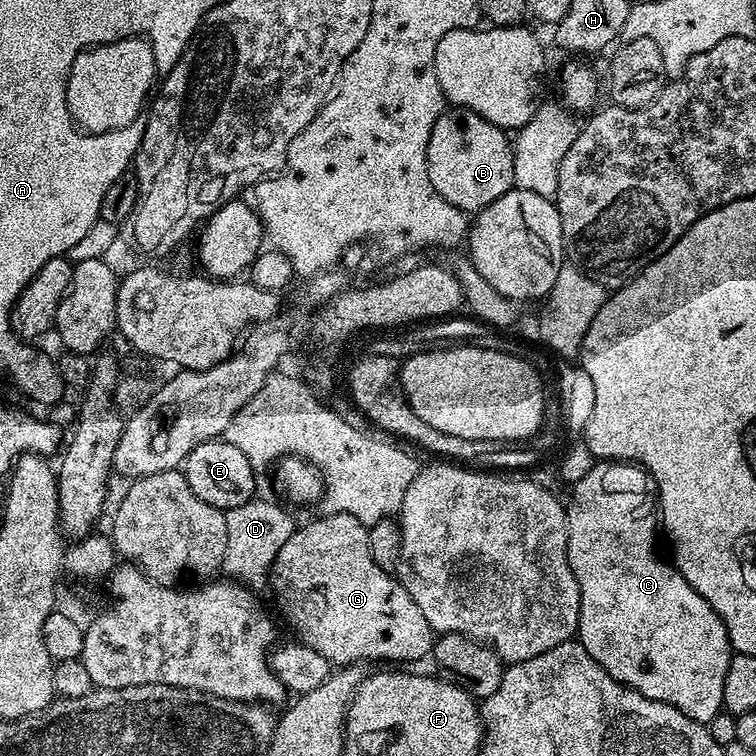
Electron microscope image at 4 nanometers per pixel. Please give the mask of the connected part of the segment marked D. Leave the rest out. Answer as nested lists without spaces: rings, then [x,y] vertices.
[[[250,499],[242,506],[234,506],[224,512],[226,554],[222,569],[223,575],[256,590],[260,590],[263,584],[265,587],[266,577],[271,573],[272,564],[278,558],[278,550],[286,546],[290,534],[294,534],[298,527],[297,521],[292,521],[291,514],[287,512],[289,511],[287,507],[260,499]]]

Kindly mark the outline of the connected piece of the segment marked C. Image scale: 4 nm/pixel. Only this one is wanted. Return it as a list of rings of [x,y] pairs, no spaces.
[[[596,462],[581,481],[571,485],[570,490],[572,490],[572,501],[567,501],[566,504],[568,561],[574,570],[574,578],[578,578],[580,583],[580,626],[578,629],[580,644],[586,650],[586,654],[590,654],[590,658],[594,658],[594,662],[598,662],[598,666],[605,668],[619,684],[625,684],[626,687],[640,692],[646,698],[666,702],[670,706],[682,710],[682,714],[686,714],[686,718],[697,720],[699,724],[706,726],[724,707],[722,686],[726,686],[726,670],[730,670],[730,662],[734,655],[732,643],[726,634],[726,626],[722,622],[722,618],[718,618],[718,614],[712,609],[710,602],[706,602],[706,598],[702,598],[702,594],[698,594],[698,590],[694,590],[694,586],[690,586],[690,582],[686,582],[686,578],[682,578],[680,571],[665,557],[664,561],[656,553],[658,497],[652,477],[643,468],[632,462]]]

